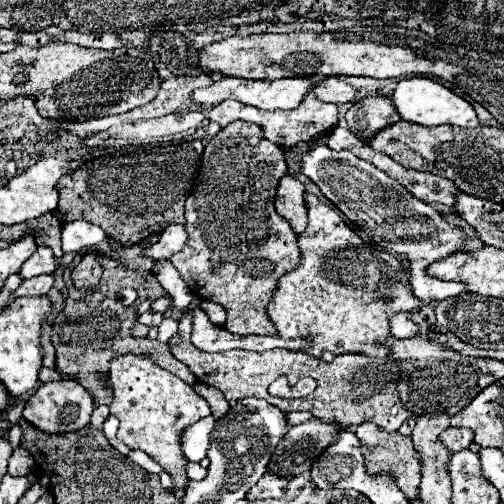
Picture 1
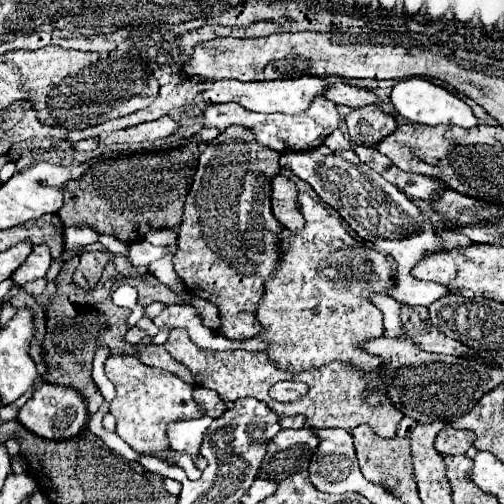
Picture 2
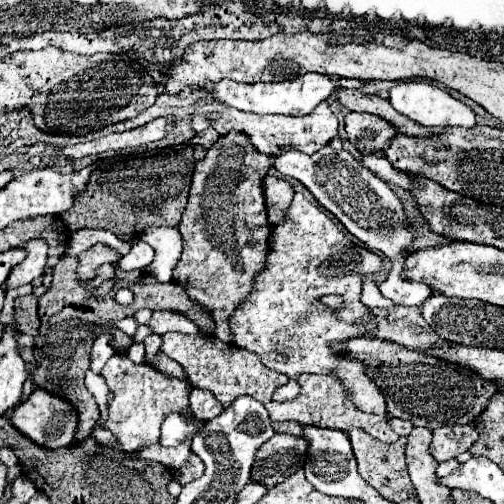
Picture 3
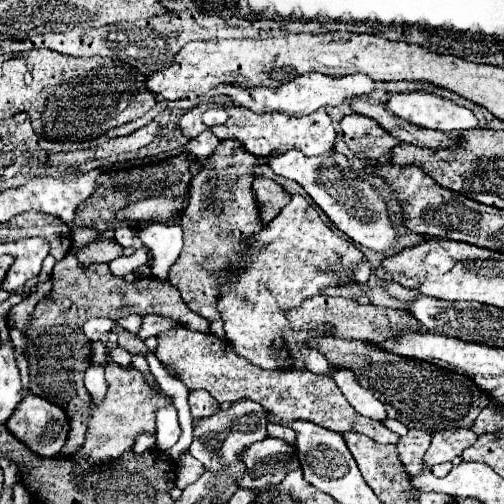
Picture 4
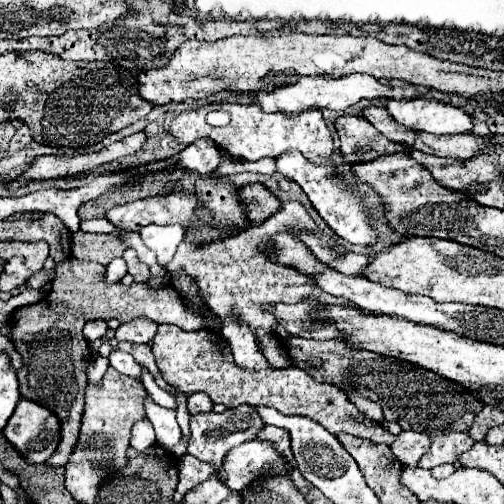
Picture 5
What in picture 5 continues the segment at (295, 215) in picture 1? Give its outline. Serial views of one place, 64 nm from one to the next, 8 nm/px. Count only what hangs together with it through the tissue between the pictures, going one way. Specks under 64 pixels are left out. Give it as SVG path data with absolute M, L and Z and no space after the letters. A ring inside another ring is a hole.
M248 184L238 190L238 196L246 206L246 218L254 226L262 224L264 218L272 216L280 208L280 200L262 184Z

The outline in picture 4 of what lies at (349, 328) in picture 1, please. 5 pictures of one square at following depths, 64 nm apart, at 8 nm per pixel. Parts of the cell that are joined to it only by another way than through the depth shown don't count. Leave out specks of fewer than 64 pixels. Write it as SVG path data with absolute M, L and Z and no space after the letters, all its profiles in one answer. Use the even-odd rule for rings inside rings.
M292 196L292 200L270 224L246 240L246 248L238 256L238 262L214 258L206 260L204 268L220 274L216 308L224 320L226 340L232 342L232 348L240 358L264 370L296 368L332 376L356 412L382 422L386 418L384 404L376 400L376 396L372 396L366 388L358 386L352 372L334 370L326 356L314 348L306 348L304 344L316 338L316 334L290 330L288 318L284 316L286 308L302 304L306 298L320 294L324 288L336 288L330 284L332 280L350 280L350 270L362 258L366 256L348 238L342 238L338 232L326 226L318 212L302 196ZM224 272L230 272L228 280L222 276Z

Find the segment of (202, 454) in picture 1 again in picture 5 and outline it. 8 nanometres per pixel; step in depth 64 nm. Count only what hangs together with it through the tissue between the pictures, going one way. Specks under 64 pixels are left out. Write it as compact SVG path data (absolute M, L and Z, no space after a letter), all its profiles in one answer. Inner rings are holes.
M146 396L144 406L146 406L146 418L155 431L156 444L171 452L182 436L181 428L176 421L176 412L159 406L150 396Z

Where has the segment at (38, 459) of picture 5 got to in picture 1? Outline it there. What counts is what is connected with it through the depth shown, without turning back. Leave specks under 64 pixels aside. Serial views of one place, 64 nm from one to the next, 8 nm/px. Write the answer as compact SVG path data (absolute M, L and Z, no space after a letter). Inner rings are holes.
M60 380L60 382L40 384L40 388L26 402L22 418L46 434L68 434L68 432L76 432L84 428L90 422L92 410L94 410L92 398L78 382Z

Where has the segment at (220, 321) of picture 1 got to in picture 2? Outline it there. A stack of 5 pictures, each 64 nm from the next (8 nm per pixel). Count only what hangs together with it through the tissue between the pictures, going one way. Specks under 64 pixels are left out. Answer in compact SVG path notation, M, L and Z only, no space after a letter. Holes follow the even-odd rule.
M74 256L65 263L58 276L56 276L56 282L58 282L56 288L58 290L56 290L54 298L50 300L50 304L46 304L46 308L44 308L46 310L46 336L44 336L40 346L44 348L44 360L42 362L48 368L48 372L44 376L44 382L74 388L76 392L80 392L86 398L88 420L90 420L90 416L96 414L98 408L104 402L100 390L92 384L92 376L90 376L92 356L94 356L96 348L98 346L108 346L110 352L114 352L114 354L134 352L134 346L130 346L122 340L122 336L128 332L126 318L130 316L130 310L116 306L110 298L110 292L114 292L120 284L130 284L138 290L138 304L152 304L152 302L192 304L196 308L196 312L200 314L200 318L202 318L202 322L206 327L216 331L219 330L221 322L220 314L216 312L214 304L208 304L206 300L200 300L200 298L190 298L190 294L178 296L174 290L164 286L152 274L142 274L138 278L124 278L116 272L112 262L106 264L106 268L102 272L102 278L100 278L100 282L94 290L76 288L76 286L72 286L72 276L78 263L79 259Z

